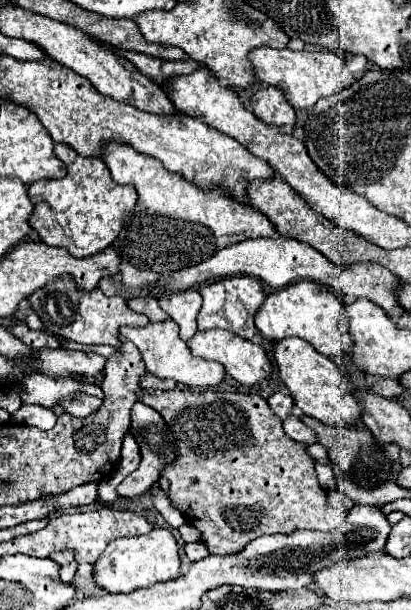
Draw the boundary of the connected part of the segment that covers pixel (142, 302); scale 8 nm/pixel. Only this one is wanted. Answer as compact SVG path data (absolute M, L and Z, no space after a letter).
M148 295L148 297L136 297L136 299L130 299L128 305L138 311L138 313L144 313L150 321L164 321L164 319L170 319L160 307L158 307L158 301L154 295Z

